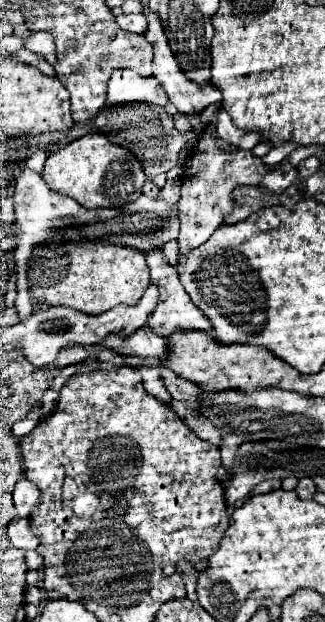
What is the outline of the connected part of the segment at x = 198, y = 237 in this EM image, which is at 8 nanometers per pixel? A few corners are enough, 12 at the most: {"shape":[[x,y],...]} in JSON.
{"shape":[[209,127],[181,185],[179,253],[203,245],[239,185],[283,193],[297,169],[217,149]]}

